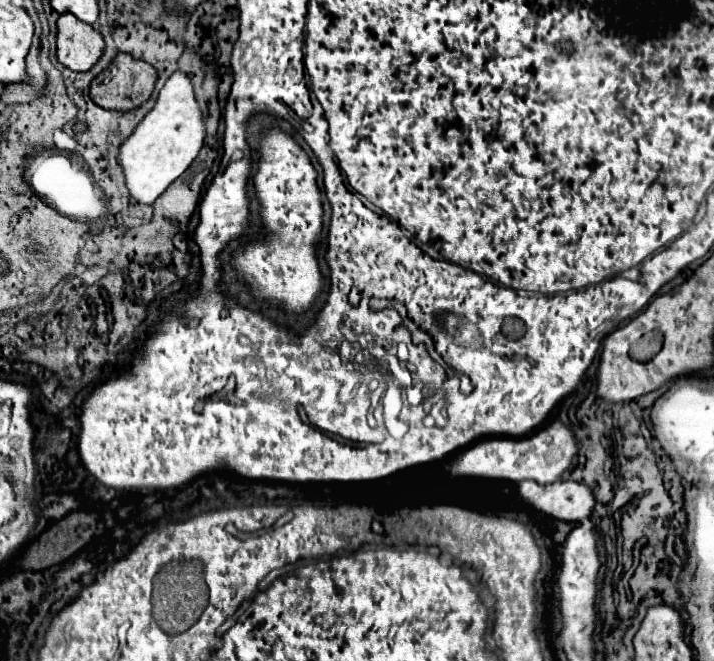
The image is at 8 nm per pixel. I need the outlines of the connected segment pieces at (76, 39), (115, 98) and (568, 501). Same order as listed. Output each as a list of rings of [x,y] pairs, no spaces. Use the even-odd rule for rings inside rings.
[[[75,15],[57,19],[57,61],[71,71],[89,71],[103,53],[103,37]]]
[[[117,53],[113,59],[113,65],[109,65],[101,75],[97,75],[91,81],[91,91],[89,97],[105,109],[117,109],[117,111],[129,111],[139,107],[141,103],[145,103],[155,87],[157,81],[157,73],[151,65],[131,57],[129,53]],[[119,67],[119,69],[117,69]],[[109,71],[111,71],[111,79],[109,79]]]
[[[521,481],[517,485],[517,493],[525,503],[559,521],[579,523],[589,517],[595,507],[591,489],[575,481],[555,481],[549,485]]]

